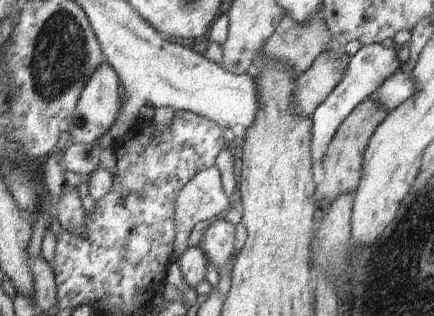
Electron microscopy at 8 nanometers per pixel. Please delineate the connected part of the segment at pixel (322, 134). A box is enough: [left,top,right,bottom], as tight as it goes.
[312,44,405,165]

